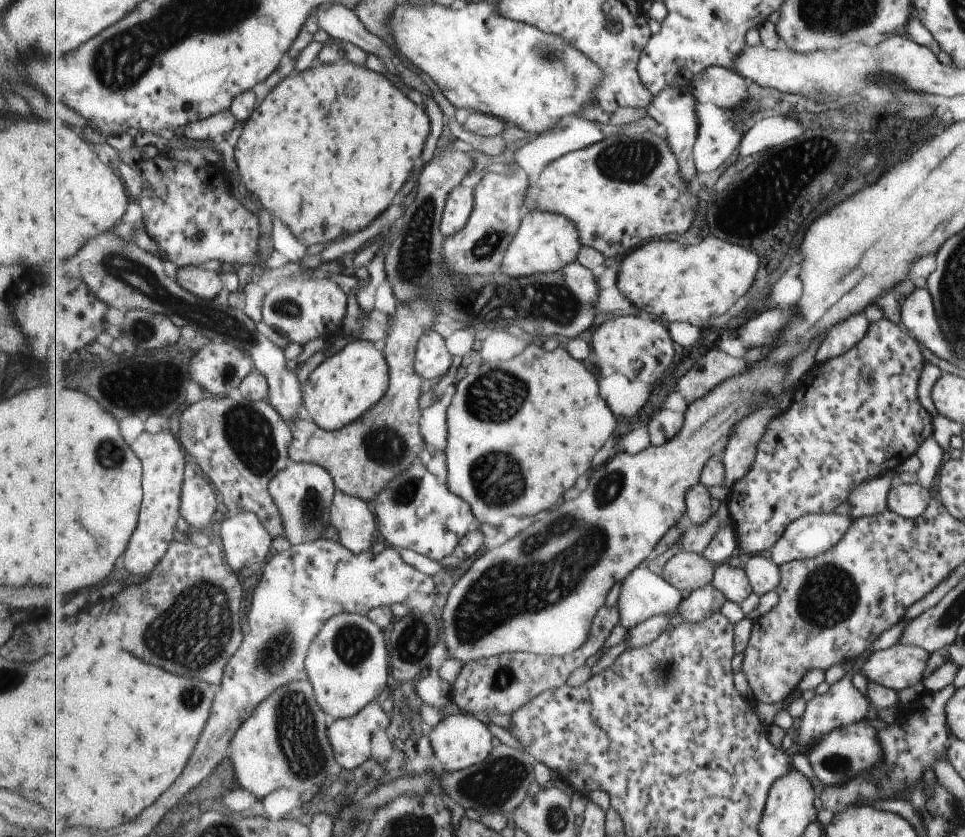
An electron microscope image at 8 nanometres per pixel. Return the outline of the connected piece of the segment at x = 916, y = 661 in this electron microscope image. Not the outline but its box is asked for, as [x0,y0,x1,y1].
[860,644,930,691]

